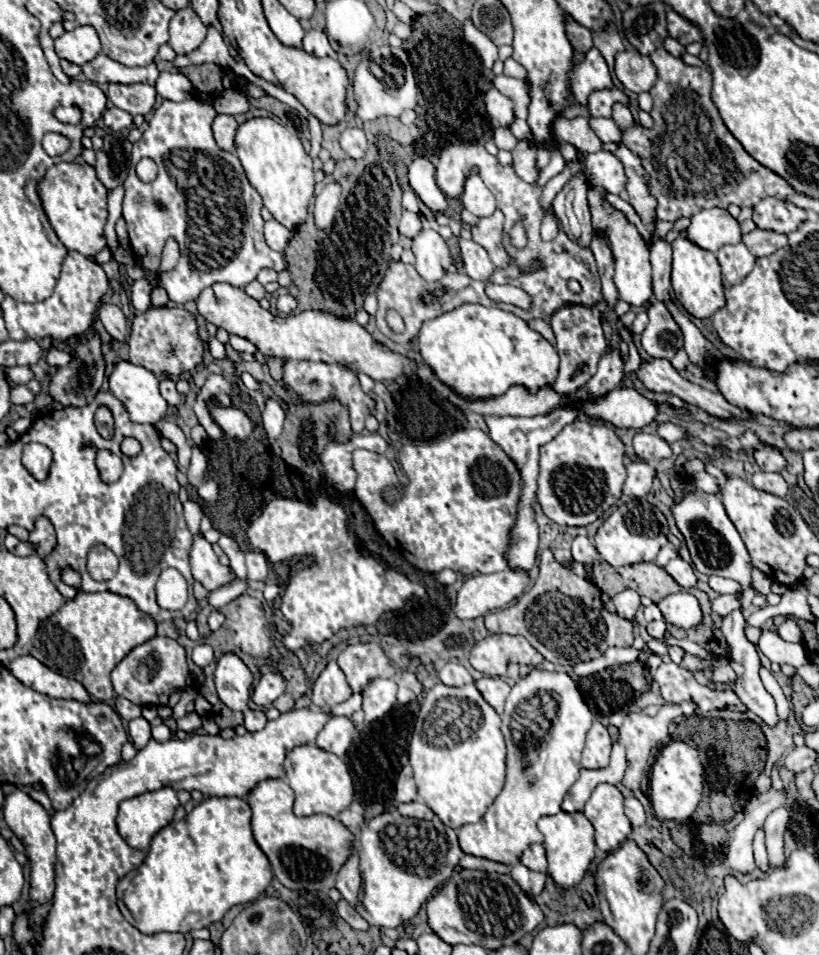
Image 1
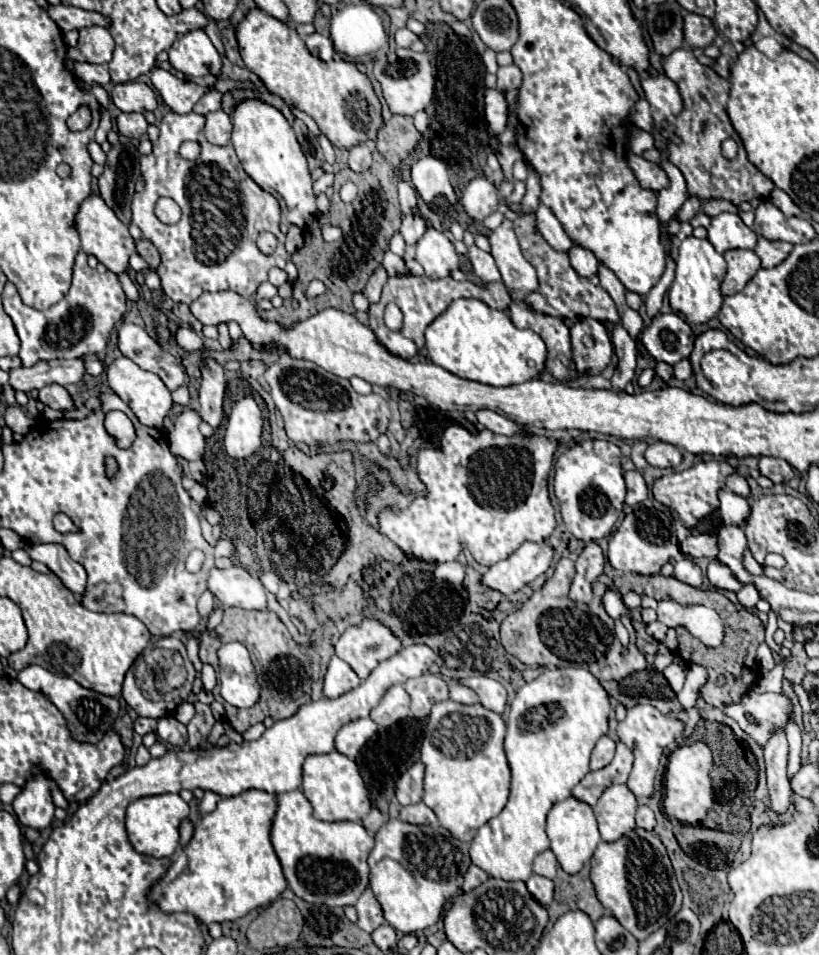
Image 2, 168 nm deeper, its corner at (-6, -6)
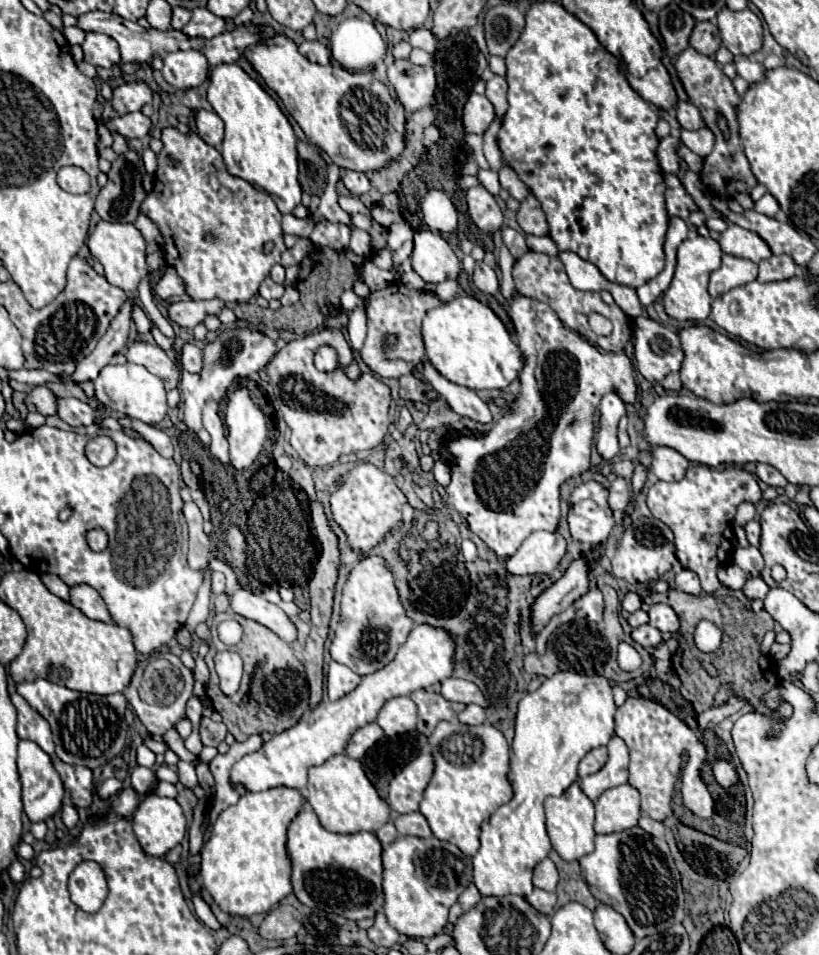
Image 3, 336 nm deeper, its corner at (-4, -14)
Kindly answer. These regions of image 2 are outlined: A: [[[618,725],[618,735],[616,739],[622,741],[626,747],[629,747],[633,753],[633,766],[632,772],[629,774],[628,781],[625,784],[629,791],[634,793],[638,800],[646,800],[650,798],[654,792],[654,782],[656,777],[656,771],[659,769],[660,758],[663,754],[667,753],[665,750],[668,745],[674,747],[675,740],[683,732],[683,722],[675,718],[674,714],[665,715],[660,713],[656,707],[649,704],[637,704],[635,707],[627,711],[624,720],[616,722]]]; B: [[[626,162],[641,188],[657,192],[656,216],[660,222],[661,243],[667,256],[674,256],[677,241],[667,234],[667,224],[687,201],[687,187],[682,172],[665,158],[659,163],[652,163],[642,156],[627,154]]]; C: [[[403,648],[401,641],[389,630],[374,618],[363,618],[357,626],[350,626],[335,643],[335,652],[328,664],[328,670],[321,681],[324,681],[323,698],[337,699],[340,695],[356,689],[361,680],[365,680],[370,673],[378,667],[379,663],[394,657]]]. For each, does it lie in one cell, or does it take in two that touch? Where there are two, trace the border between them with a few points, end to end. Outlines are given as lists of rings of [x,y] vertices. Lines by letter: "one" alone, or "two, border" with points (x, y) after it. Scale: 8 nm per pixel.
A: one
B: two, border (657, 163), (667, 179), (667, 184), (657, 192)
C: two, border (335, 654), (349, 666), (360, 680)

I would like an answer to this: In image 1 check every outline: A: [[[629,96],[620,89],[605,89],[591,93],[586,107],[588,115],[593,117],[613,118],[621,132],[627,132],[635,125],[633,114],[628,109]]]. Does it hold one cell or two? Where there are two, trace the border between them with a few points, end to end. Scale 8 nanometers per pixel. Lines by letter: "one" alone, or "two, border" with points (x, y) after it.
A: two, border (627, 106), (617, 102), (612, 107), (613, 117)

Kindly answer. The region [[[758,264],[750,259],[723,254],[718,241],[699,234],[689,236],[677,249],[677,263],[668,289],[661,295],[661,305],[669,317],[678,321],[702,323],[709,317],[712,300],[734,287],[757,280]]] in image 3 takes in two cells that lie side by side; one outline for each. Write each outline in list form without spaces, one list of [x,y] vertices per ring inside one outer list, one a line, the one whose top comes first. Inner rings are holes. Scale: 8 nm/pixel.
[[[699,234],[689,236],[677,249],[677,263],[674,275],[668,289],[661,295],[661,305],[669,317],[678,321],[693,321],[702,323],[709,317],[711,310],[711,296],[709,296],[708,283],[710,274],[721,266],[723,251],[718,241]]]
[[[722,254],[721,266],[715,269],[709,278],[708,291],[711,300],[720,297],[726,291],[731,291],[734,287],[757,280],[758,270],[758,264],[750,259]]]

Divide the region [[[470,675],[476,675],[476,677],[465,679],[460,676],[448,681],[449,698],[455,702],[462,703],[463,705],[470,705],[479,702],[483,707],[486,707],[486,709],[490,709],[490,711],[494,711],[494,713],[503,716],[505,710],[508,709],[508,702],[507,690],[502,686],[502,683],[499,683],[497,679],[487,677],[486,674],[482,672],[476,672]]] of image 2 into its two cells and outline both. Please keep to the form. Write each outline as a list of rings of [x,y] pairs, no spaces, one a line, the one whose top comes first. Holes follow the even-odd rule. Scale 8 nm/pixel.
[[[476,672],[474,674],[476,677],[470,677],[470,679],[458,677],[460,683],[463,683],[465,686],[471,687],[471,690],[474,690],[475,693],[478,694],[479,703],[482,704],[486,709],[490,709],[490,711],[494,711],[494,713],[500,714],[503,716],[505,710],[508,709],[507,702],[507,690],[502,686],[502,683],[499,683],[497,679],[492,679],[487,677],[486,674],[482,672]]]
[[[458,678],[448,681],[449,698],[463,705],[470,705],[479,702],[478,694],[471,690],[471,687],[460,683]]]

